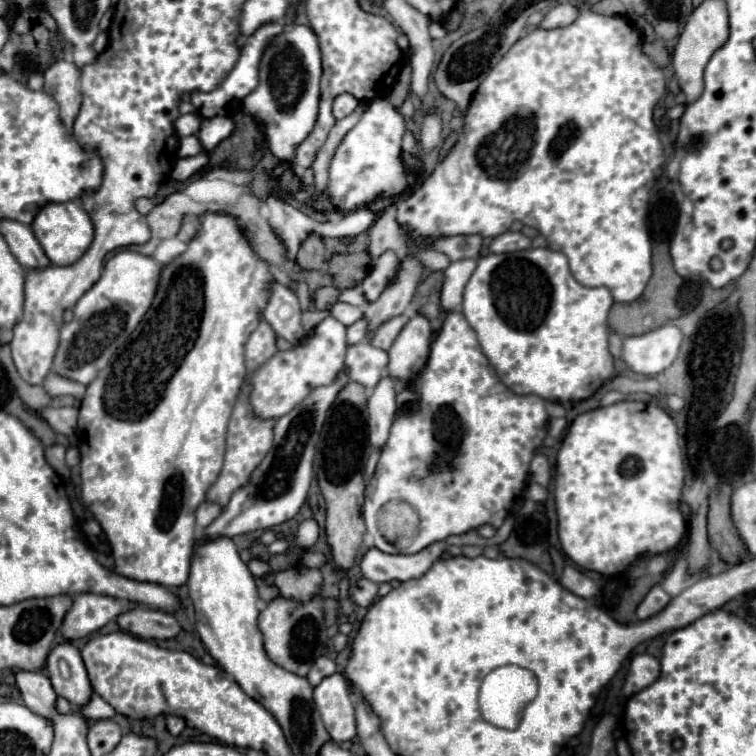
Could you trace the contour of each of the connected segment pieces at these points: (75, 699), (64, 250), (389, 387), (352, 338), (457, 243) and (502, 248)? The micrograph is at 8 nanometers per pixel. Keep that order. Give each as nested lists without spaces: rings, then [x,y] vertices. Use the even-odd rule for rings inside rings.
[[[71,641],[59,643],[49,651],[47,671],[51,673],[51,685],[57,695],[69,699],[77,707],[89,701],[91,683],[79,649]]]
[[[75,201],[45,205],[35,217],[31,229],[53,265],[75,263],[85,253],[85,247],[93,243],[93,221],[89,219],[89,215],[85,215],[85,209],[81,207],[81,203],[75,203]]]
[[[385,375],[377,387],[373,389],[373,395],[369,397],[367,409],[369,409],[369,441],[375,447],[383,447],[391,429],[391,423],[397,415],[397,403],[395,403],[395,381]]]
[[[361,317],[357,323],[349,325],[347,327],[347,343],[353,345],[353,343],[359,343],[367,337],[367,319]]]
[[[457,235],[457,237],[443,237],[443,239],[431,239],[433,247],[441,253],[445,253],[451,261],[473,257],[477,259],[481,255],[483,239],[479,235]]]
[[[505,231],[497,237],[493,237],[493,241],[487,245],[487,249],[491,253],[513,253],[513,251],[523,251],[531,247],[531,239],[525,237],[523,233],[515,233],[515,231]]]

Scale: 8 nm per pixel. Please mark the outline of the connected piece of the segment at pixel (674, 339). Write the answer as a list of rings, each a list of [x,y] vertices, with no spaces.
[[[663,325],[647,335],[625,337],[623,361],[633,373],[655,377],[669,369],[679,355],[683,333],[675,325]]]

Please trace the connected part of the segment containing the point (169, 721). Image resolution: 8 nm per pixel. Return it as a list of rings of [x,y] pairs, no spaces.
[[[169,715],[166,717],[166,727],[169,729],[169,733],[171,735],[181,735],[183,733],[183,729],[187,727],[187,723],[185,723],[185,719],[183,717],[177,717],[177,715]]]

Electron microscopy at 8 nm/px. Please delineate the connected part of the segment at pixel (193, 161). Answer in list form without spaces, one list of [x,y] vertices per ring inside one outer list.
[[[201,151],[195,157],[187,157],[187,159],[179,159],[171,171],[171,179],[177,181],[187,181],[191,175],[199,173],[201,169],[209,169],[209,153]]]

